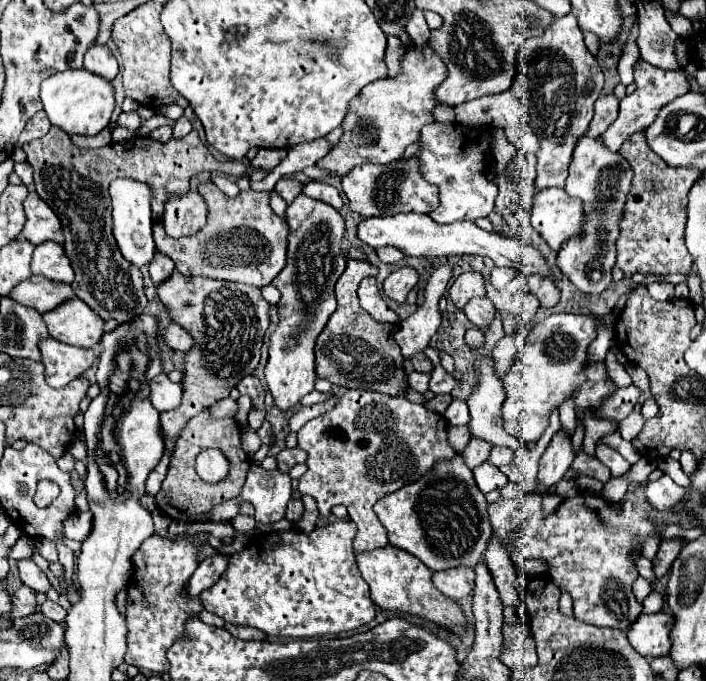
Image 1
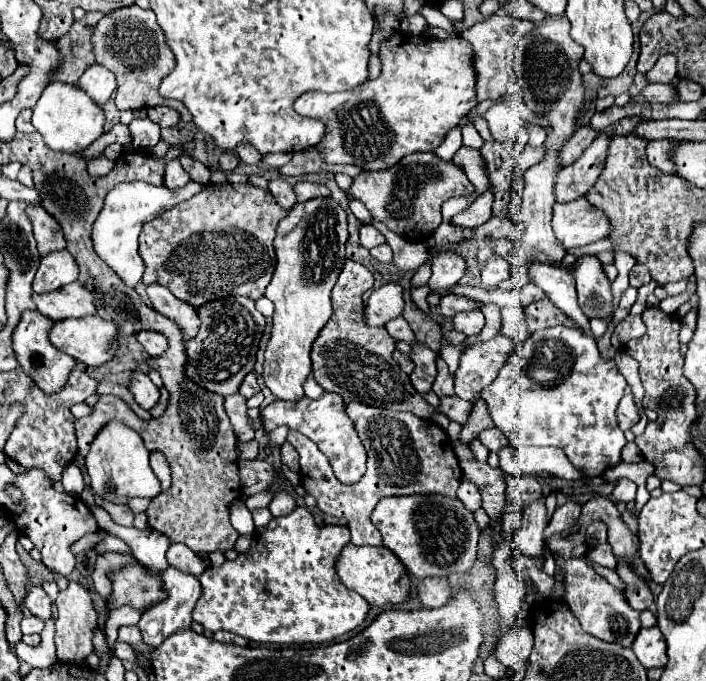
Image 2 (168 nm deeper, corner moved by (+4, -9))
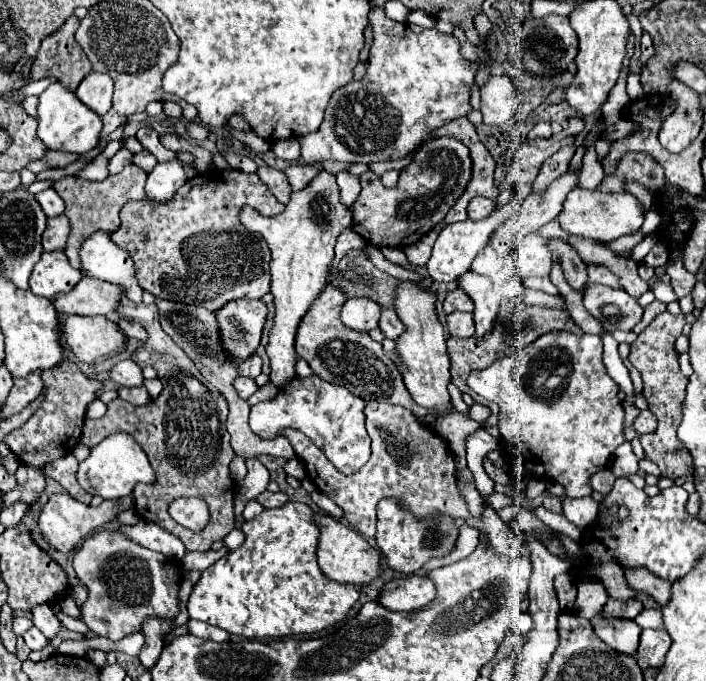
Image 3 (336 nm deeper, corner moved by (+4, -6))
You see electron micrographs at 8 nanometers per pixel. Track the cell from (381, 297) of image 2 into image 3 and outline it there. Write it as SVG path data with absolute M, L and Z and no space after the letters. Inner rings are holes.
M350 298L344 302L340 320L344 326L360 332L368 332L378 326L380 304L372 298Z

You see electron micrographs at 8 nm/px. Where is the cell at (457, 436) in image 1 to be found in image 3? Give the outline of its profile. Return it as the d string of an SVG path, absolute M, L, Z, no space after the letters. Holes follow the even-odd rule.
M506 298L502 300L500 304L500 312L496 316L496 322L494 322L494 328L482 336L482 338L464 338L464 340L448 340L448 354L450 354L450 360L452 360L452 382L458 386L460 392L470 394L474 401L484 401L482 404L490 408L490 418L482 424L482 428L488 428L488 426L496 426L498 424L498 406L496 404L490 404L488 400L485 400L481 396L478 396L475 392L472 392L470 388L466 388L466 376L472 372L472 370L478 370L478 368L484 368L484 366L490 366L492 362L508 356L508 354L514 354L514 352L520 352L522 348L526 348L528 344L532 344L536 338L540 338L542 334L546 332L552 332L552 330L566 330L566 332L574 332L574 334L582 334L582 328L570 318L570 314L566 310L558 310L558 308L542 308L542 306L528 306L524 304L522 300L516 300L516 298Z

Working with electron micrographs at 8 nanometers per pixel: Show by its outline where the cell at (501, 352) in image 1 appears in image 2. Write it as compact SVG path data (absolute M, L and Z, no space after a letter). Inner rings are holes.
M502 309L502 335L508 337L514 345L522 343L528 337L522 309Z

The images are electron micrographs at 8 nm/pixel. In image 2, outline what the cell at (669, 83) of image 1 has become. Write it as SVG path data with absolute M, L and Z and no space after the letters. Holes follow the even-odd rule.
M604 133L594 139L594 143L582 153L580 159L576 159L572 165L564 167L558 173L556 179L556 201L566 203L574 201L578 197L584 197L588 189L596 183L596 179L602 173L610 141L616 137L616 133Z

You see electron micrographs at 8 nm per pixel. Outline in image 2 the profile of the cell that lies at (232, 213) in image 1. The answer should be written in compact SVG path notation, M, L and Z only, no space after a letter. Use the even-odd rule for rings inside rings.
M208 185L198 195L190 197L168 209L164 215L158 215L154 221L146 223L140 235L140 255L146 263L146 271L142 281L166 285L178 299L184 303L198 307L206 301L220 299L226 295L244 295L250 299L260 299L264 289L268 287L274 267L276 267L276 253L274 253L274 237L278 221L284 219L286 209L278 207L270 193L262 191L254 185Z

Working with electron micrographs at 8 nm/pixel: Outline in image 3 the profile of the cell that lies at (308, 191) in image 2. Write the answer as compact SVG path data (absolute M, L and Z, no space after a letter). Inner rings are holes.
M298 164L288 166L284 170L284 174L288 176L288 182L292 186L292 190L302 190L316 176L316 172L318 172L318 168L314 168L314 166L298 166Z

